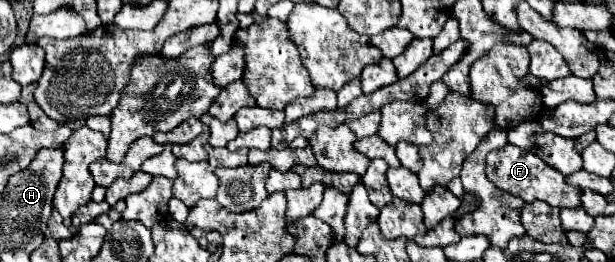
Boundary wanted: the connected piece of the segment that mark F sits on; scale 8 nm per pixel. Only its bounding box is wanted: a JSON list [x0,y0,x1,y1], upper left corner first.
[485,145,581,207]

